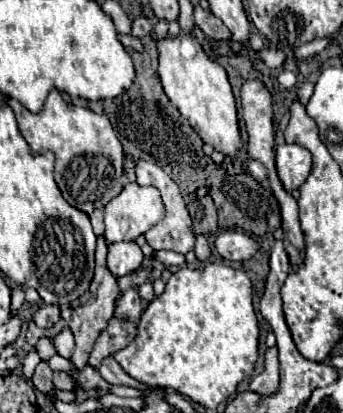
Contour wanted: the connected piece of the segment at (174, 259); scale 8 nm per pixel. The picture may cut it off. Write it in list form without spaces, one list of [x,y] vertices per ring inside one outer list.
[[[156,251],[154,257],[168,267],[180,267],[186,263],[186,257],[182,253],[174,253],[174,251]]]

